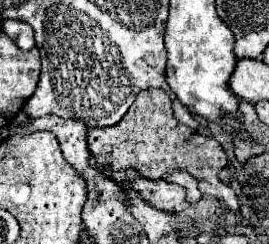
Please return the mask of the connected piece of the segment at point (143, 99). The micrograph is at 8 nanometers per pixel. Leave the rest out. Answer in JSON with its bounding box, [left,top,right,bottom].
[87,90,241,214]

